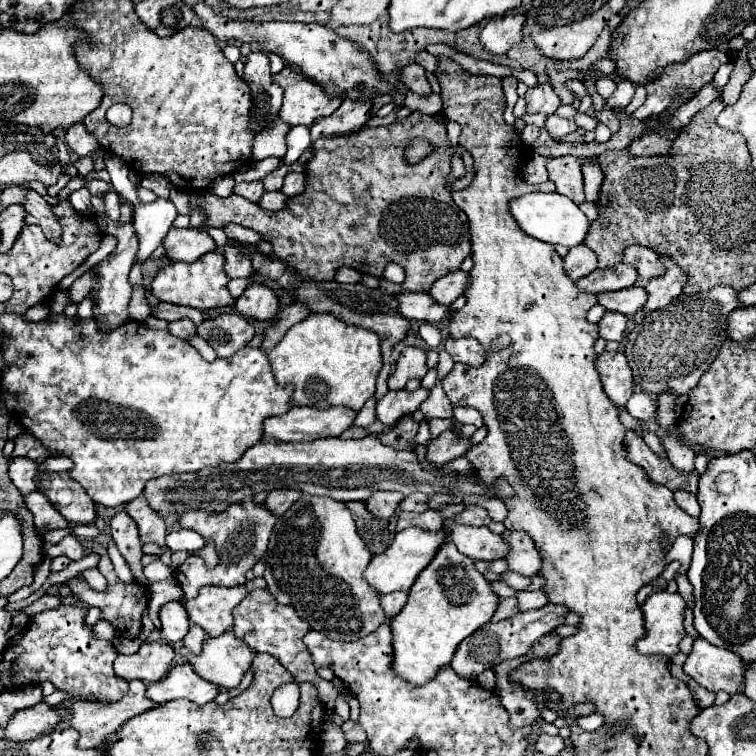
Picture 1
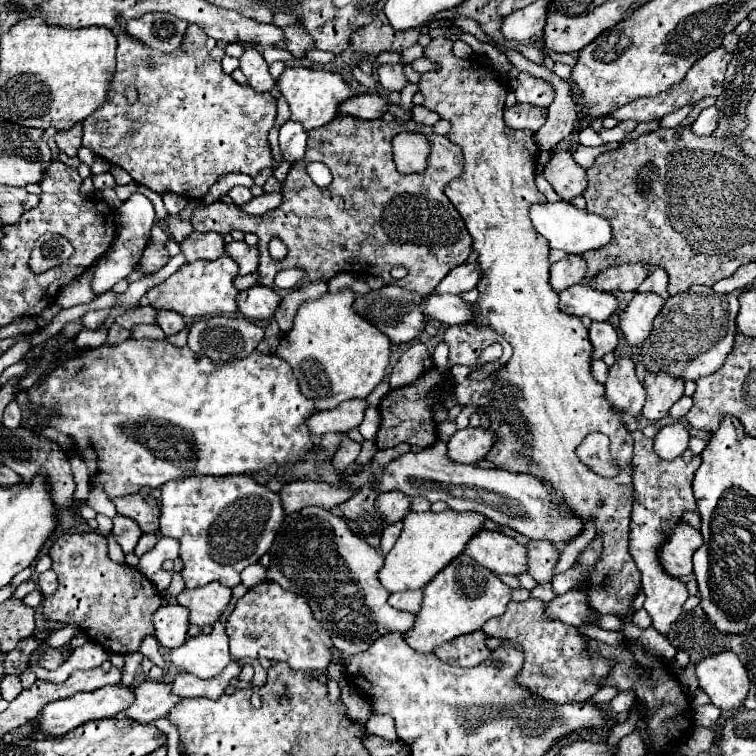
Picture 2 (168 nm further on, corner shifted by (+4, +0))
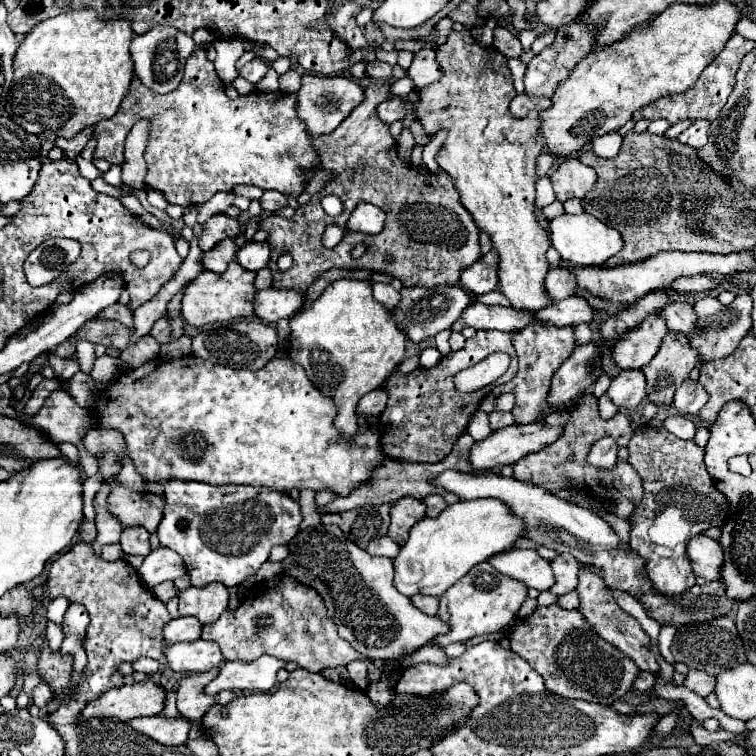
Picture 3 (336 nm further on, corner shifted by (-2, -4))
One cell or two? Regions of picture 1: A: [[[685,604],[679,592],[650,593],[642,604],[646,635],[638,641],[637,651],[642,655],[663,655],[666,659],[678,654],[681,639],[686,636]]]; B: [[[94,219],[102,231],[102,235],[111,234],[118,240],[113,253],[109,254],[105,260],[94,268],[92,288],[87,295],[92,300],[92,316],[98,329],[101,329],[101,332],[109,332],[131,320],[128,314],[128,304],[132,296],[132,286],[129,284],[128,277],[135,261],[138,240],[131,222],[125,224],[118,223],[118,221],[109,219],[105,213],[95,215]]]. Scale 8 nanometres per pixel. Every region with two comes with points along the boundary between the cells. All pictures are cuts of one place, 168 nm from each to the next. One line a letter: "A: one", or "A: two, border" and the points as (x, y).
A: one
B: one

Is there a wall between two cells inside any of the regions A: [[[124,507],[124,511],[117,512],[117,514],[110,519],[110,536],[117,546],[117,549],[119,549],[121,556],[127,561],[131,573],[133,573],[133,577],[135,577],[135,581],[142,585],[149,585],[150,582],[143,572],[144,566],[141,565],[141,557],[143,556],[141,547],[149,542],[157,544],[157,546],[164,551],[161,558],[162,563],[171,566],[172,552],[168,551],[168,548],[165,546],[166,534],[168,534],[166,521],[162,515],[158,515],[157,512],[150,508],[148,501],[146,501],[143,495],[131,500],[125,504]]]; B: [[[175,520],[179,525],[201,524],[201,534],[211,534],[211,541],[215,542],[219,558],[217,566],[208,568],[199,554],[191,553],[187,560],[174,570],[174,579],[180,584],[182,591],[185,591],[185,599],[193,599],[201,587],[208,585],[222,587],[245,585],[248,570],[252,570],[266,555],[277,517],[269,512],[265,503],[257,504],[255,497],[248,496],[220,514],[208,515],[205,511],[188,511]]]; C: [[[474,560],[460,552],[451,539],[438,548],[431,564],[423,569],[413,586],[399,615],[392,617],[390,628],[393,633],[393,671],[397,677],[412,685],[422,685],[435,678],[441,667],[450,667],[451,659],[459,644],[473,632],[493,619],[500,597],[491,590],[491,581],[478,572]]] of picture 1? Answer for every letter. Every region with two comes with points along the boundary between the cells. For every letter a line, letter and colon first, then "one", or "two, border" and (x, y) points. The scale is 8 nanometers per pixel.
A: two, border (123, 511), (136, 523), (138, 535), (143, 544)
B: one
C: one

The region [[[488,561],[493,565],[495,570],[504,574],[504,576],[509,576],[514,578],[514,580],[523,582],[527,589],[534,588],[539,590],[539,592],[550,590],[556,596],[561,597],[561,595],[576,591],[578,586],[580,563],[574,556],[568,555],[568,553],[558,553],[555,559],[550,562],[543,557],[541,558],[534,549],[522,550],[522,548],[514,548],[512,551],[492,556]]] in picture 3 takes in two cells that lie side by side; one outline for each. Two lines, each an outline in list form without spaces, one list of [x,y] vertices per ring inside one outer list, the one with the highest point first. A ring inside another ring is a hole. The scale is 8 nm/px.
[[[514,548],[492,556],[488,561],[504,576],[523,582],[527,589],[534,588],[543,592],[550,590],[555,582],[550,561],[541,558],[534,549]]]
[[[558,553],[551,562],[555,582],[551,586],[550,592],[558,597],[566,595],[571,591],[576,591],[578,586],[579,562],[568,553]]]

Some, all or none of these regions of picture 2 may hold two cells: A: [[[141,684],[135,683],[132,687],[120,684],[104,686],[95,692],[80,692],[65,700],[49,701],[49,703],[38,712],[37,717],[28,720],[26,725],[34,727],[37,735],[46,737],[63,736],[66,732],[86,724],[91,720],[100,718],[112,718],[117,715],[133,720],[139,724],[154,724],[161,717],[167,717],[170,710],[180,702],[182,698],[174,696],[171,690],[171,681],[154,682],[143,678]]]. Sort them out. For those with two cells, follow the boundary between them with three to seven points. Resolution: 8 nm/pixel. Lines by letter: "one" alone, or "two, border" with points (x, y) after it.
A: two, border (133, 686), (133, 701), (120, 714)

